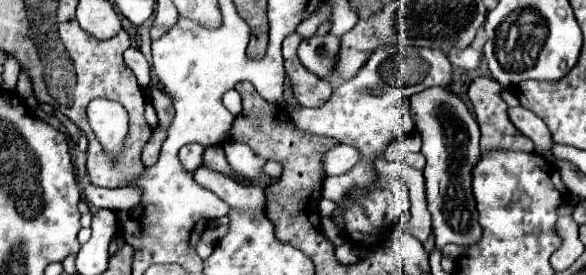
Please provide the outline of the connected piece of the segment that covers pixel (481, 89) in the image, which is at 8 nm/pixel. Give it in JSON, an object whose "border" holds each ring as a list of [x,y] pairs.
{"border":[[[479,76],[469,86],[469,99],[475,106],[481,126],[481,152],[489,150],[523,150],[531,152],[533,144],[523,134],[515,132],[509,122],[507,104],[499,98],[501,86],[489,76]]]}

